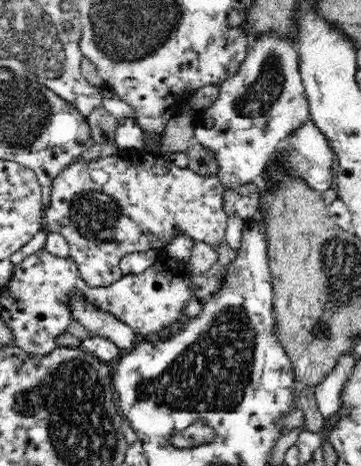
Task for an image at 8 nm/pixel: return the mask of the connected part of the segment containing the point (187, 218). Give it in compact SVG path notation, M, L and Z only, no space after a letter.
M146 149L124 150L106 157L96 157L95 159L89 160L77 159L65 168L60 169L59 174L52 178L52 185L49 189L49 202L44 209L45 222L47 222L47 224L45 224L45 226L47 226L45 230L51 230L51 232L56 232L64 236L64 239L67 240L70 246L69 254L73 257L73 260L75 260L75 263L78 264L79 272L82 273L82 279L86 281L88 285L91 285L93 288L106 287L124 275L119 266L119 261L124 256L137 252L158 250L169 244L177 234L185 234L185 236L189 236L191 240L205 242L216 248L216 246L225 239L226 226L228 225L228 214L225 212L225 209L223 209L225 204L224 192L224 186L218 174L201 176L187 167L181 168L175 165L165 154L161 155L161 153L157 151L151 152L151 150Z

